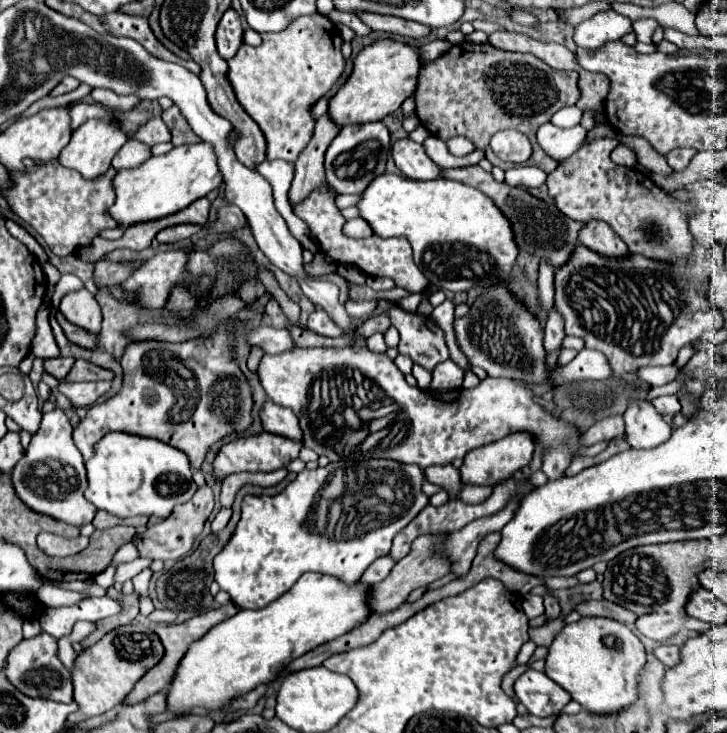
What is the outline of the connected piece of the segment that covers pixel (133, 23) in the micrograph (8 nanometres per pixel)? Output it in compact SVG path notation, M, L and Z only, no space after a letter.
M114 11L112 15L106 15L104 17L104 23L106 27L110 29L112 35L124 35L124 37L130 37L130 39L136 39L146 51L150 51L150 55L158 57L158 59L164 59L164 61L172 61L172 63L178 63L182 67L186 67L188 71L192 73L198 73L200 67L190 59L190 61L184 61L180 57L176 57L174 53L170 53L156 37L154 33L150 31L148 27L148 19L144 17L132 17L132 15L124 15L120 11Z

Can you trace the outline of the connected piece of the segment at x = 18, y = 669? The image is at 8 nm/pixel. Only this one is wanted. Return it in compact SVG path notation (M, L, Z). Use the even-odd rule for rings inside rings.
M40 631L32 639L22 639L8 655L8 667L4 671L14 687L32 697L46 697L60 703L72 703L72 679L70 671L58 657L58 639Z

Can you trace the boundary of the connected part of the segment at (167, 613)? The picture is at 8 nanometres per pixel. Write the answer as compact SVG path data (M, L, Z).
M167 608L155 609L149 616L149 620L155 623L165 623L169 624L170 622L175 621L176 612L169 610Z

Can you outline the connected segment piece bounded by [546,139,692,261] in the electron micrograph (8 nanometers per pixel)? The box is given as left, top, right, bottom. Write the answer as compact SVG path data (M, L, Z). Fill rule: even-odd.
M594 139L564 159L556 171L548 175L548 195L556 207L574 221L606 221L628 245L630 253L660 261L682 261L692 247L684 203L672 203L672 197L656 187L646 173L612 163L610 153L616 145L616 139Z

